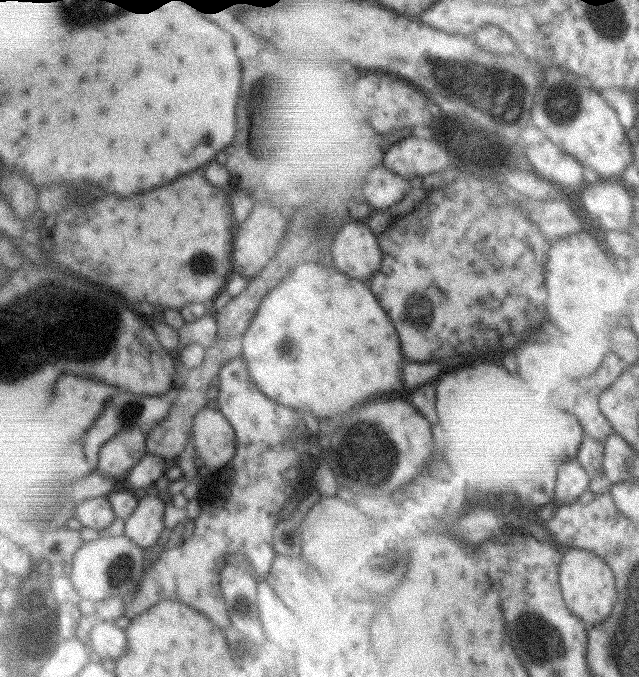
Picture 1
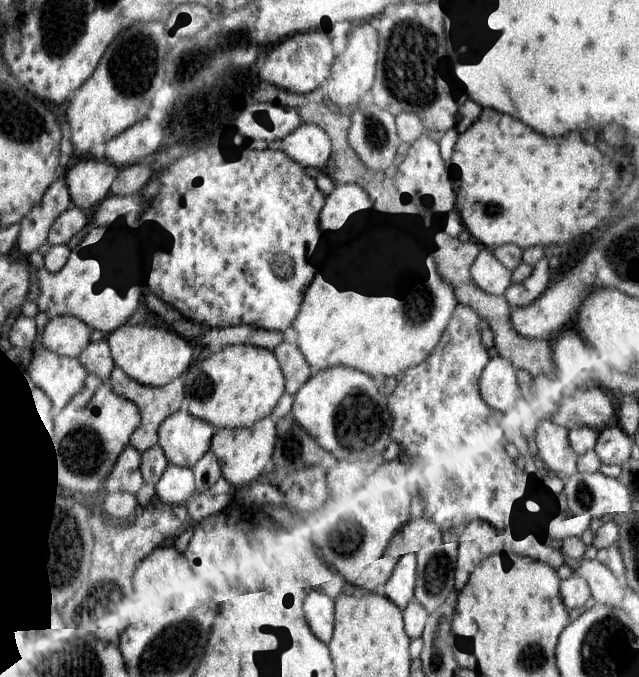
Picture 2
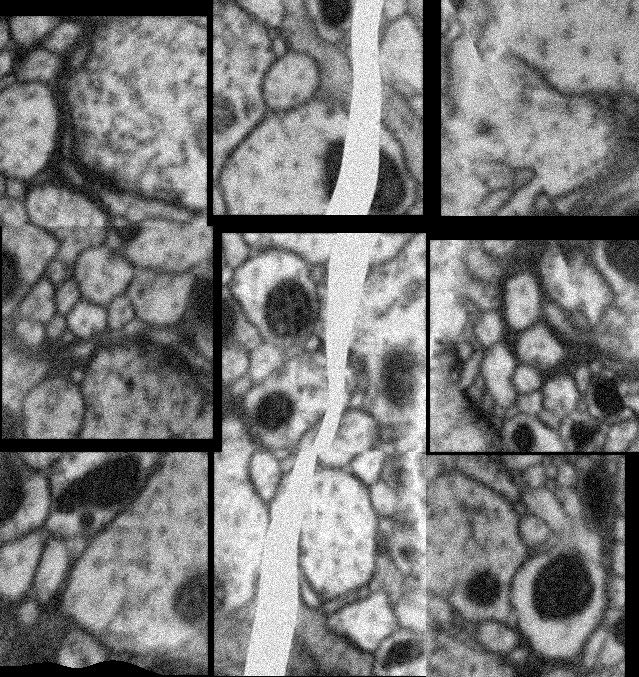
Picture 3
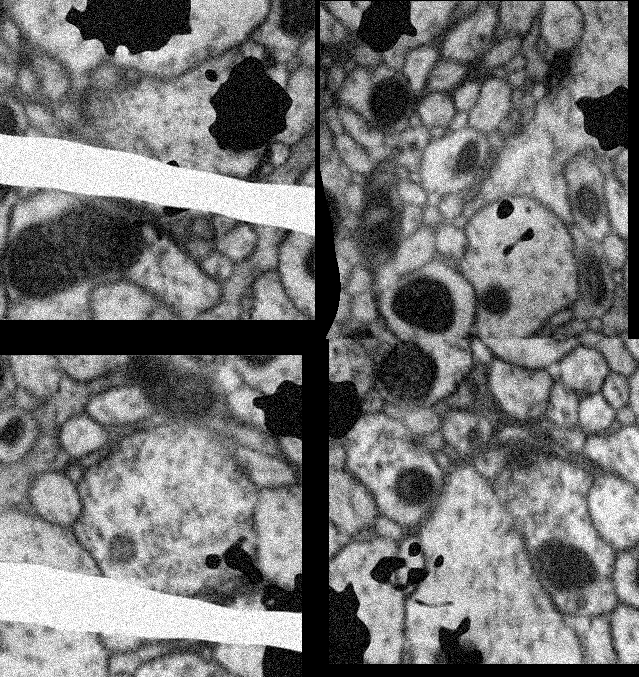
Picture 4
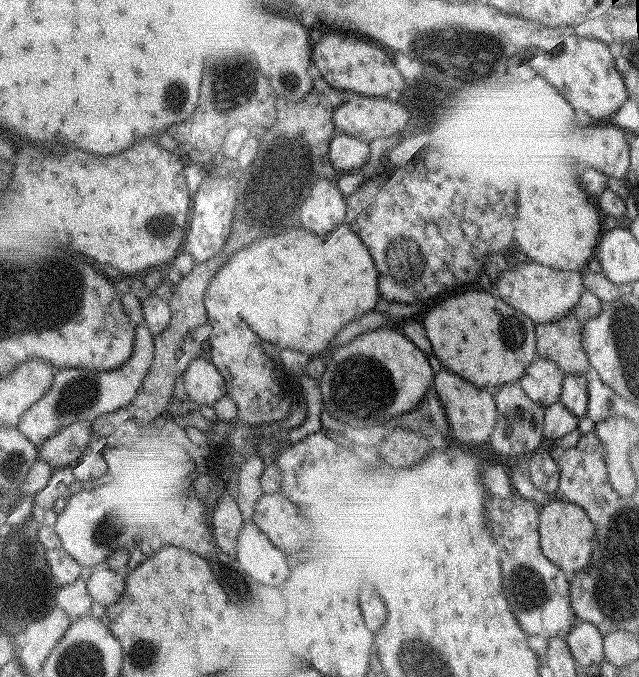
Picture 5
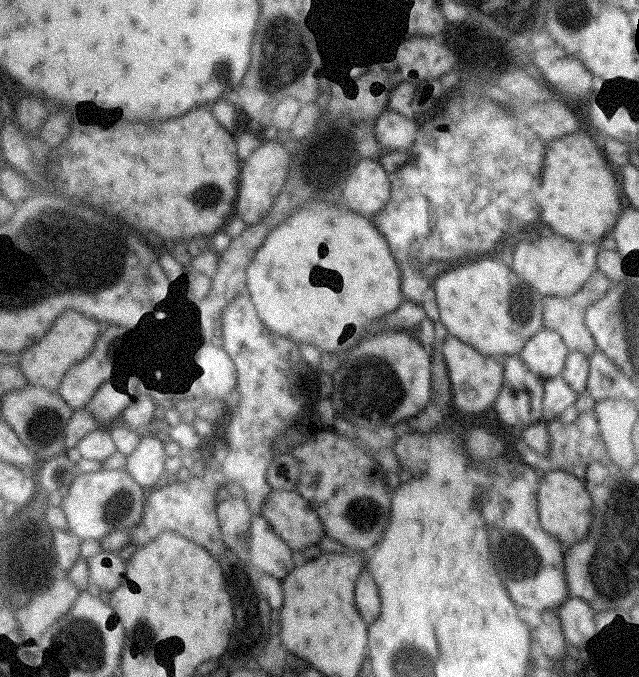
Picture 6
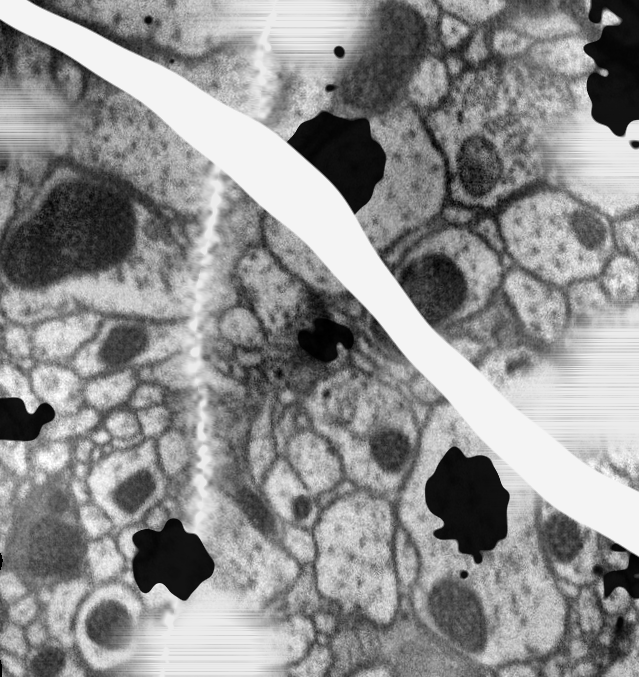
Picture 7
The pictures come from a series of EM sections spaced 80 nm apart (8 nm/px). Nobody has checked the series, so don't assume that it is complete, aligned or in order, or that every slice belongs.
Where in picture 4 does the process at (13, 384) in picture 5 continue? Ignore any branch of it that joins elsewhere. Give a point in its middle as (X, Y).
(121, 308)

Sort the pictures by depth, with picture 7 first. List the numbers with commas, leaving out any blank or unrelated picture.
7, 5, 6, 1, 4, 2, 3

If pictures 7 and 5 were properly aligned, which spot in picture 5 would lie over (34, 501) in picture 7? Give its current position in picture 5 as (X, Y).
(1, 547)

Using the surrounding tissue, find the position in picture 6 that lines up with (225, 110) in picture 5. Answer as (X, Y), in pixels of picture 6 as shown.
(277, 82)

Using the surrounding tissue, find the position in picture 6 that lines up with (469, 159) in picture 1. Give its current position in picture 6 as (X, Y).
(474, 62)

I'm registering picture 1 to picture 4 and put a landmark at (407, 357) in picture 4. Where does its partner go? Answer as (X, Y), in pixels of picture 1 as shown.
(362, 444)

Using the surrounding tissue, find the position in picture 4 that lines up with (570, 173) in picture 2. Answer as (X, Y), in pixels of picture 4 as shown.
(158, 117)

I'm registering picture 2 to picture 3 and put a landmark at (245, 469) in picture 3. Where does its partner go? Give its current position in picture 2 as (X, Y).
(298, 612)

